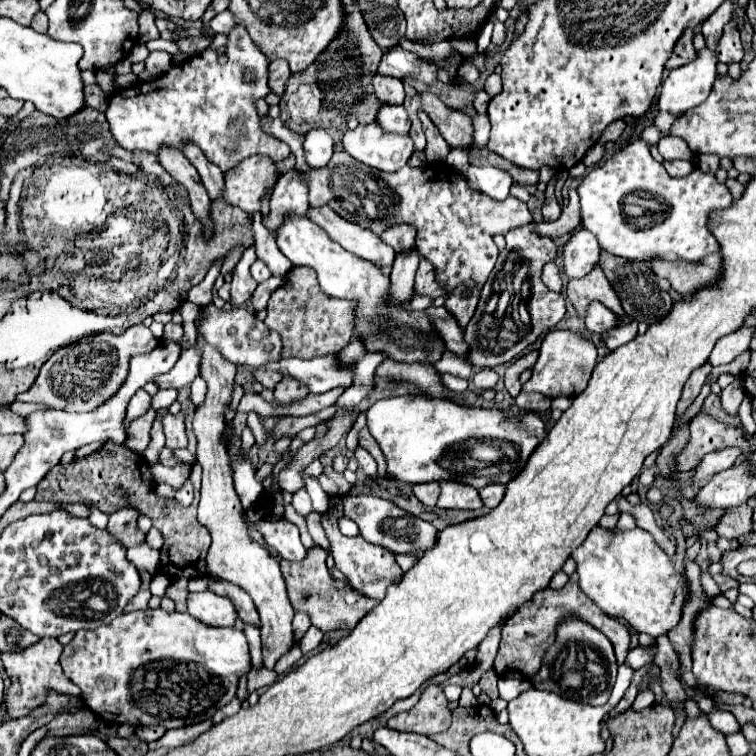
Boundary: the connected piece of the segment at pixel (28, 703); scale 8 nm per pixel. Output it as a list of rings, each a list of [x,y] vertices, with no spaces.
[[[41,638],[37,644],[33,644],[33,648],[27,648],[19,654],[9,654],[9,656],[3,654],[5,672],[7,676],[11,676],[11,686],[7,688],[3,696],[3,710],[5,710],[7,720],[21,718],[29,714],[33,708],[41,706],[51,690],[63,696],[81,698],[81,690],[73,682],[69,682],[61,670],[61,664],[59,664],[61,650],[63,646],[59,644],[57,638]]]

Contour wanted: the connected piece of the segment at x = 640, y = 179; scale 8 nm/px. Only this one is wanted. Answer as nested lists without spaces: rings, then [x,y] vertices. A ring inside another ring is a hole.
[[[643,138],[633,140],[625,150],[615,152],[603,166],[593,168],[577,188],[581,198],[583,228],[593,232],[605,252],[627,260],[701,260],[707,254],[719,252],[715,236],[707,228],[707,214],[715,208],[729,208],[733,202],[725,184],[719,184],[713,174],[695,168],[685,178],[671,178],[665,168],[651,156],[649,144]],[[635,210],[649,210],[649,214],[635,214]]]

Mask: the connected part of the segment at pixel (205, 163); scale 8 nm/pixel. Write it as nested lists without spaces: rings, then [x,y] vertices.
[[[189,144],[189,148],[185,148],[183,154],[197,168],[197,172],[199,172],[199,176],[209,192],[209,198],[219,200],[223,196],[223,190],[225,190],[223,172],[215,164],[209,164],[209,160],[205,160],[205,156],[201,156],[201,150],[193,148],[193,144]]]

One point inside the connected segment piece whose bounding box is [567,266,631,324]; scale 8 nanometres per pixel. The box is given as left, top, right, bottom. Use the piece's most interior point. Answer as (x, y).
(582, 292)

